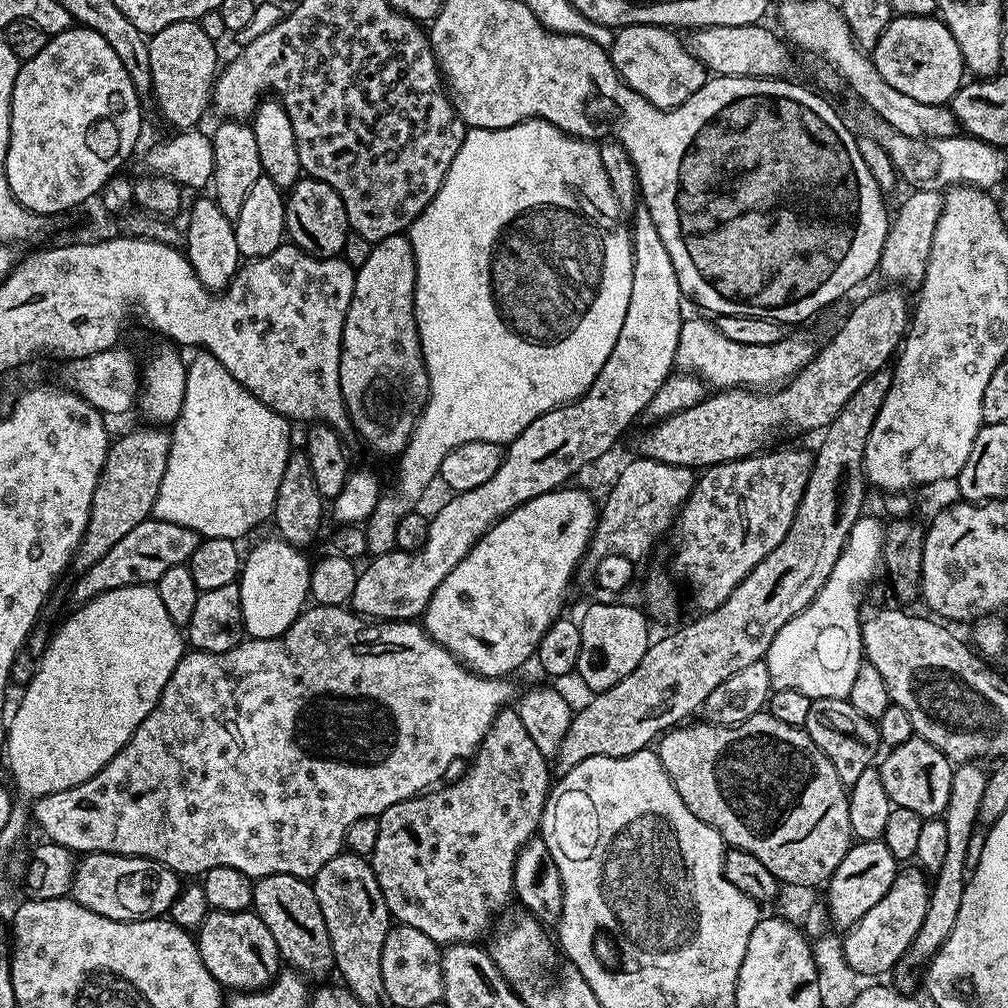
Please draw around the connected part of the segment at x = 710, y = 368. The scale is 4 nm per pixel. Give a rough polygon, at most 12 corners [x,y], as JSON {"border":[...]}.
{"border":[[685,319],[676,368],[716,390],[768,390],[797,376],[818,344],[785,335],[742,346]]}

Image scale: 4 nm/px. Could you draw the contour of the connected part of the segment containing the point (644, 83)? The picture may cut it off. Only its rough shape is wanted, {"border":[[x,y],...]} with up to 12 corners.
{"border":[[631,24],[612,65],[656,108],[676,108],[706,79],[677,33]]}

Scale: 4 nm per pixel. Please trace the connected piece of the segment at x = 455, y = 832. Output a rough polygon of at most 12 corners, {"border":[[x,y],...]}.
{"border":[[501,708],[453,784],[380,813],[393,921],[475,944],[513,903],[549,757]]}

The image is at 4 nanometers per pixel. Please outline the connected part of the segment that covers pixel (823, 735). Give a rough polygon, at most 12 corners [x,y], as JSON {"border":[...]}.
{"border":[[848,699],[813,700],[803,729],[845,786],[873,767],[875,723]]}

